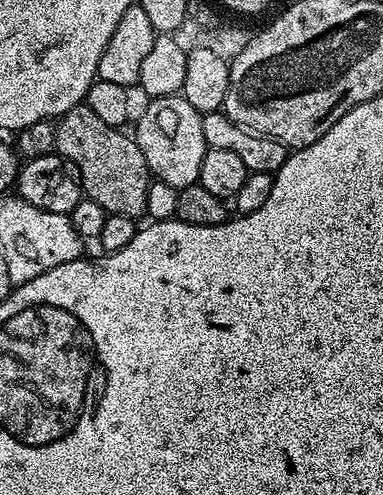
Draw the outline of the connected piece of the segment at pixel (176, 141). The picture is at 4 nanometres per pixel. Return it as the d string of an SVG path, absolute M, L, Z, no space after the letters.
M182 94L158 96L147 103L136 124L134 139L138 150L142 150L142 158L146 158L149 173L177 190L197 183L202 158L209 149L206 137L202 135L202 113L194 110L194 106L190 106Z

